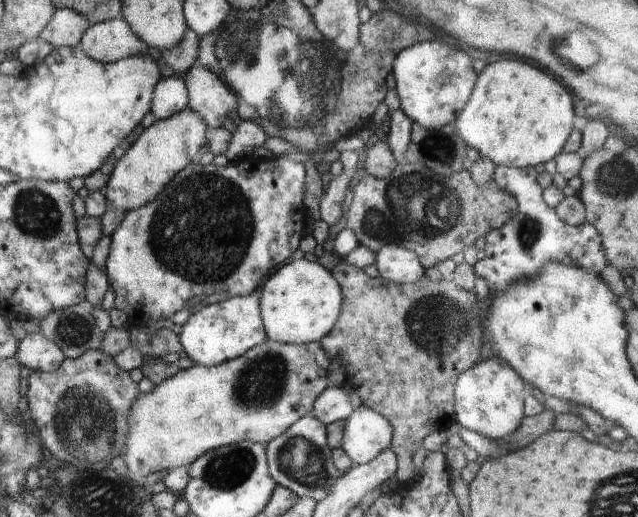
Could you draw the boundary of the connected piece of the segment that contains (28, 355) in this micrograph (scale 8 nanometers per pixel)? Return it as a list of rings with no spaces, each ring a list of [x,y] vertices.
[[[44,332],[28,335],[21,341],[17,358],[23,366],[35,371],[58,371],[66,361],[65,351],[53,339],[48,339]]]

